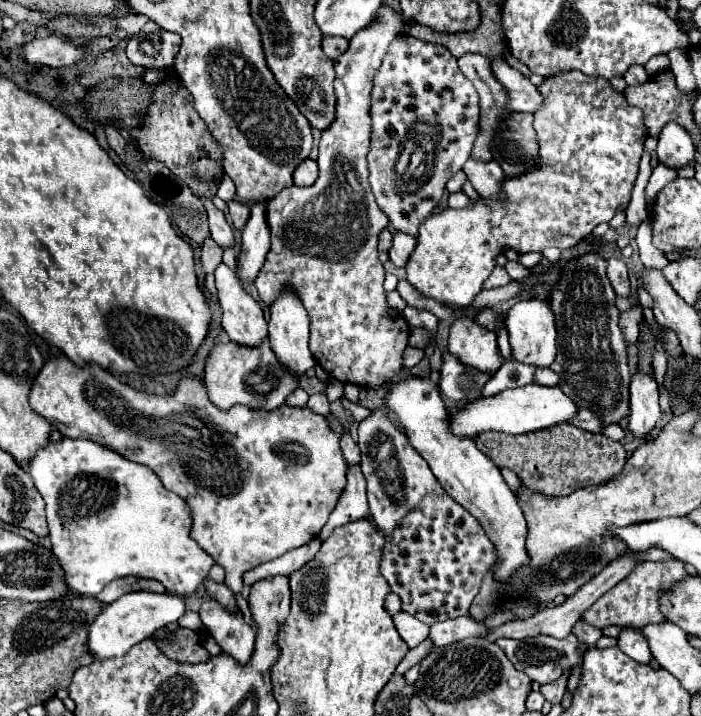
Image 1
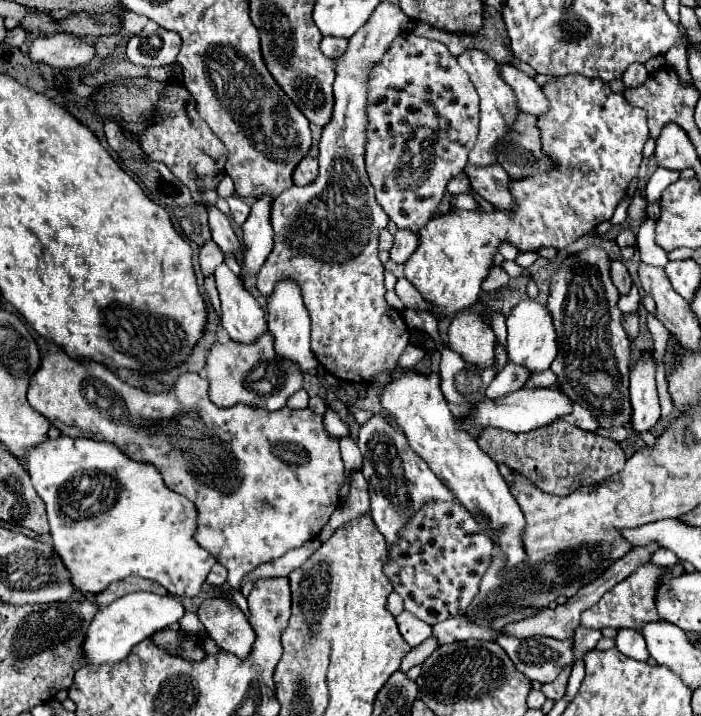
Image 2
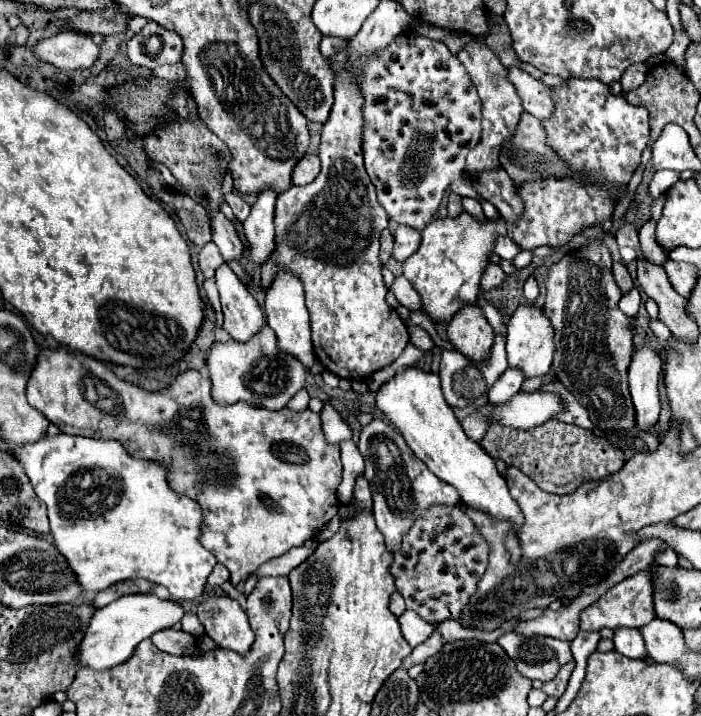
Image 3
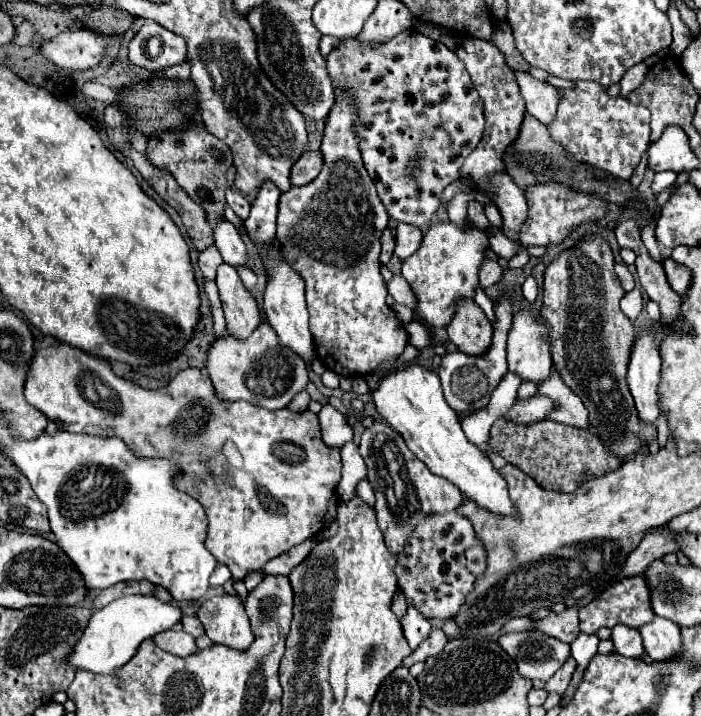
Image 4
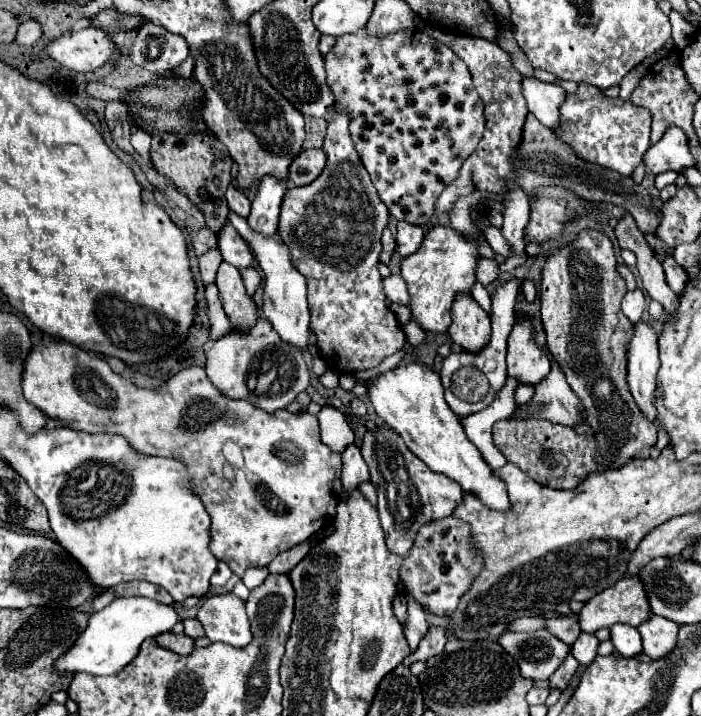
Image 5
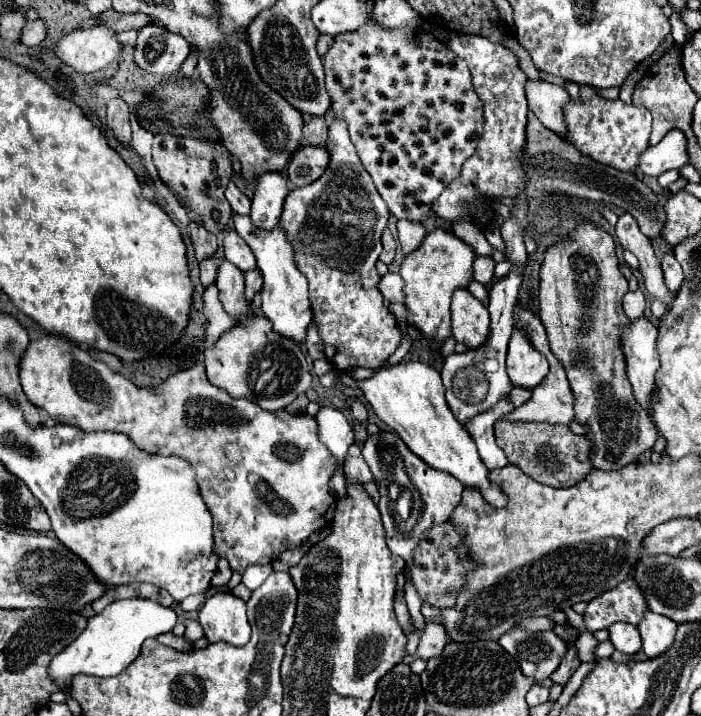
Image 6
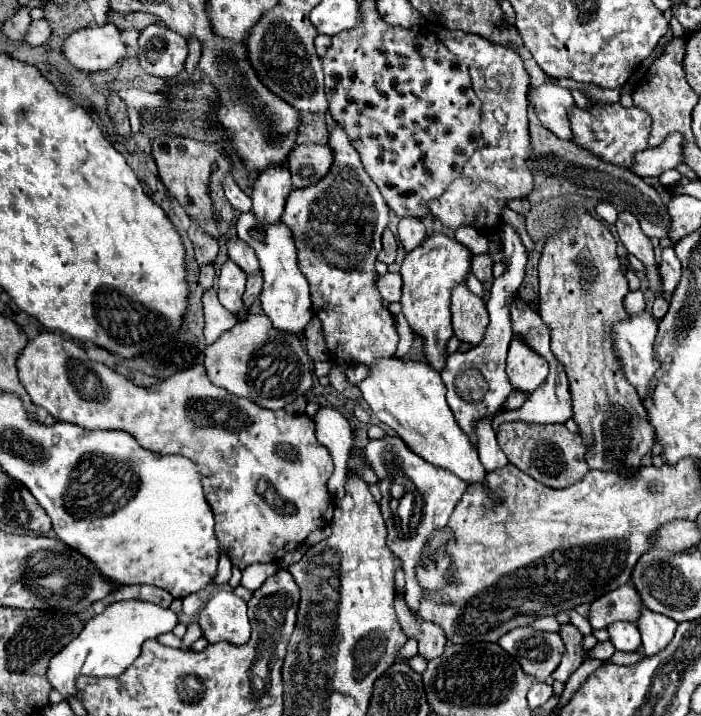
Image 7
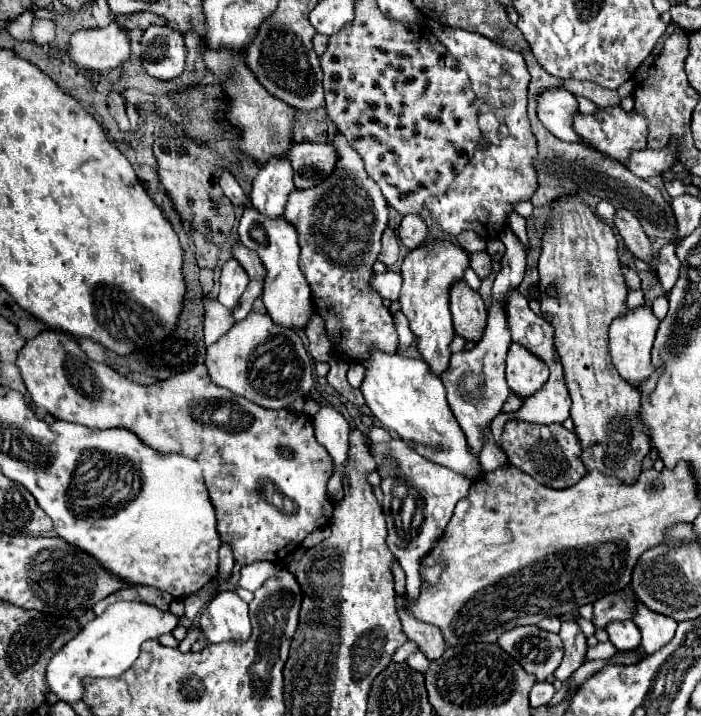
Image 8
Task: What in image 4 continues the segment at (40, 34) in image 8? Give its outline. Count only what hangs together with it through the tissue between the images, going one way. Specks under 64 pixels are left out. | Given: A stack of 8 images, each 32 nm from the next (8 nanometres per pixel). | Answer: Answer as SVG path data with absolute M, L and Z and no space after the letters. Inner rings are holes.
M22 22L22 24L16 28L16 36L14 36L12 42L16 42L18 46L28 46L28 44L32 44L34 36L36 36L34 26L32 26L30 22Z

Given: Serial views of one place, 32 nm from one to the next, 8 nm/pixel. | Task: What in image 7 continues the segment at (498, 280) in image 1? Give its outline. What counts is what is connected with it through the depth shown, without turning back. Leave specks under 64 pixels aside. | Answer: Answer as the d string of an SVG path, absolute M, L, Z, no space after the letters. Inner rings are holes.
M478 254L472 258L472 272L474 276L484 282L484 280L490 280L492 278L492 260L488 254Z

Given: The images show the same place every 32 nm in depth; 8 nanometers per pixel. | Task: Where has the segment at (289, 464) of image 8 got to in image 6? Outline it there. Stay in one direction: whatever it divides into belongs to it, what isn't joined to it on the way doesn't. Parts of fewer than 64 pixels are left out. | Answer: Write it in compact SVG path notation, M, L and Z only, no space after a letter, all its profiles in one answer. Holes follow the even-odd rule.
M44 334L42 338L32 340L28 344L28 348L26 348L26 352L24 352L22 360L20 360L20 382L22 382L22 388L24 388L26 396L30 398L30 402L34 406L38 406L38 408L44 408L56 422L72 424L72 426L78 426L78 428L82 428L86 432L96 432L96 430L122 432L122 434L130 436L138 448L146 450L150 454L182 456L182 458L186 458L192 464L192 468L196 470L196 478L198 478L198 484L200 484L202 498L204 498L204 502L206 502L206 506L208 506L208 510L212 512L212 518L214 518L214 540L216 540L216 548L214 550L216 550L218 556L224 556L230 562L232 570L238 570L240 574L250 564L270 564L270 562L274 562L280 552L286 552L290 548L300 546L314 530L322 530L322 528L332 524L336 502L334 502L332 494L328 492L328 480L330 480L330 476L336 470L336 460L330 454L330 450L318 440L316 420L312 416L308 416L308 414L290 414L286 410L268 412L268 410L262 410L258 404L252 404L250 400L232 398L232 396L228 396L228 392L222 392L222 388L216 388L214 384L210 384L210 380L206 378L206 370L204 368L188 368L188 370L176 372L174 376L170 376L160 386L138 388L130 380L126 380L122 374L112 372L104 362L92 360L88 350L82 350L78 344L74 344L68 338L58 336L58 334Z

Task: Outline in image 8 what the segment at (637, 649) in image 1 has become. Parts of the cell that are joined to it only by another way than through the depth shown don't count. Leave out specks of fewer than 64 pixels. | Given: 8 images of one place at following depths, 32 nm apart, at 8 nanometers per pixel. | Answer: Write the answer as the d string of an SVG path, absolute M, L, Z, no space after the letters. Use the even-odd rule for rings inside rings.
M616 620L606 626L606 632L610 636L610 642L620 650L620 652L630 652L640 646L640 630L632 620Z

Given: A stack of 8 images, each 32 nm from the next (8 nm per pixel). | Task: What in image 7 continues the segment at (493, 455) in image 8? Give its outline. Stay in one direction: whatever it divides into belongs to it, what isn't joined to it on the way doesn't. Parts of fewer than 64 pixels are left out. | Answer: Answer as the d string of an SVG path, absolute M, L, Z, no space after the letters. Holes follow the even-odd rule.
M492 418L486 420L486 422L480 422L476 426L476 432L478 432L478 438L480 438L478 456L480 456L480 462L486 468L486 472L502 468L502 466L508 464L508 458L504 456L504 452L500 450L498 442L496 442L496 434L492 432L490 422L492 422Z

